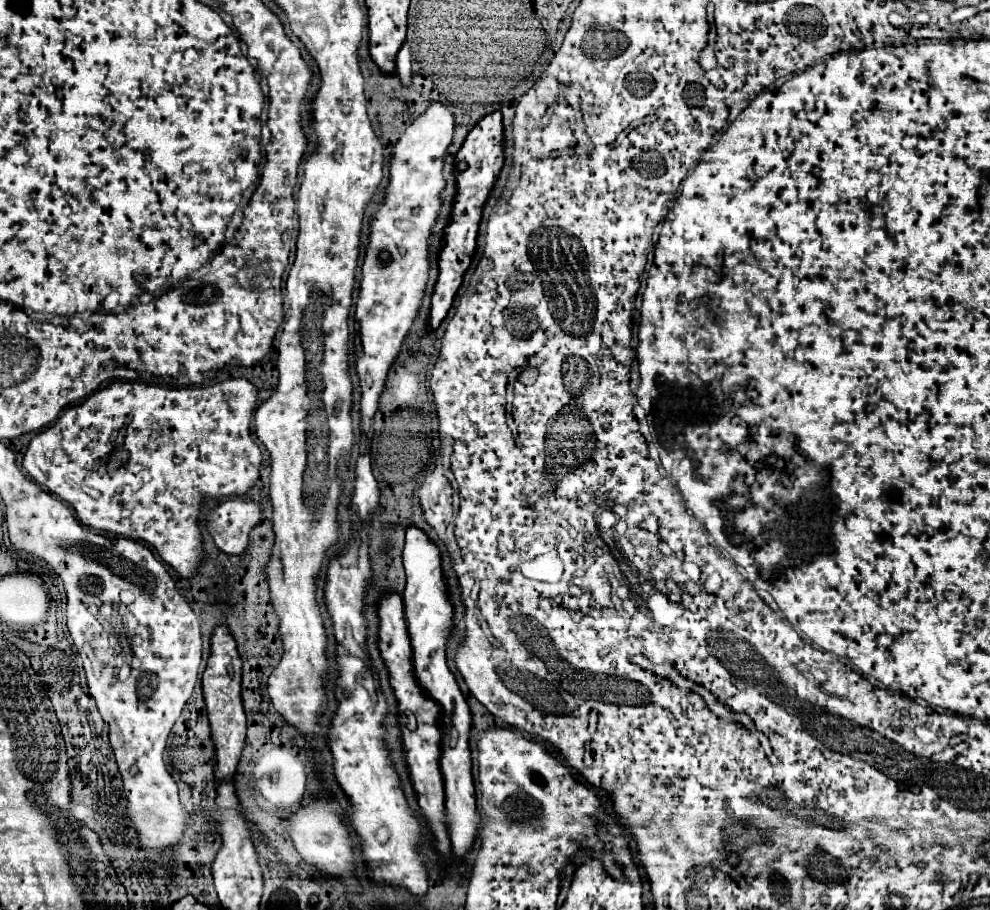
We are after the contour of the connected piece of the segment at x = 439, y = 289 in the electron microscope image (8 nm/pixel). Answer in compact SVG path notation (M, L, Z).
M494 111L486 117L482 117L476 127L468 133L464 145L456 153L456 161L466 163L468 167L464 171L456 173L458 183L458 195L452 209L452 221L446 227L444 245L440 249L440 275L438 283L432 293L432 309L430 309L430 329L438 329L440 321L446 317L448 309L452 307L454 295L462 283L462 277L472 261L474 249L476 249L476 237L478 237L478 223L482 217L482 209L492 193L492 187L502 171L504 165L504 125L502 125L502 113Z

